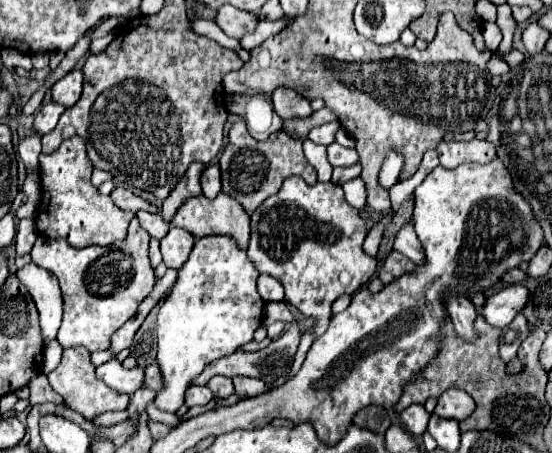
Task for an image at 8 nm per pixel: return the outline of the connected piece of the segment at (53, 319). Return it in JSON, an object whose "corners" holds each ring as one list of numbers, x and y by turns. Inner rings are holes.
{"corners":[[32,263,20,269,16,275,28,287,36,303,36,309,40,313,42,343,44,347,48,347,48,343,56,339,62,321,62,295,60,295,60,287,56,285,56,277,52,277,52,273]]}

